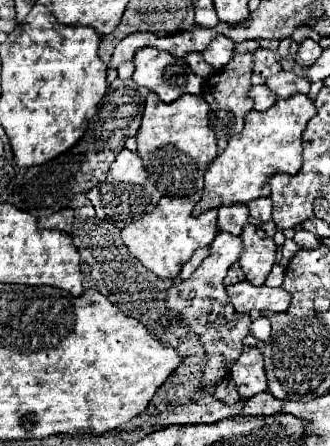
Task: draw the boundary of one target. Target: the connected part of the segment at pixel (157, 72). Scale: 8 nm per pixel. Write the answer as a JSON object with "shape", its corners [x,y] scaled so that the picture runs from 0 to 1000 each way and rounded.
{"shape":[[[439,105],[409,123],[403,182],[476,209],[494,231],[530,226],[555,209],[609,209],[615,177],[597,173],[561,132],[524,132],[506,114]]]}

